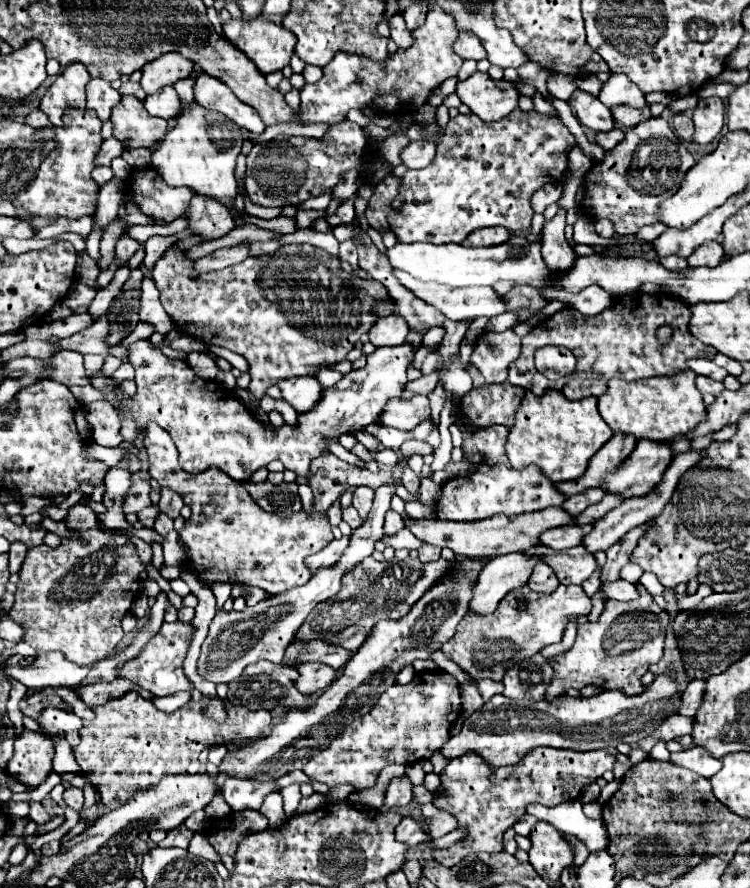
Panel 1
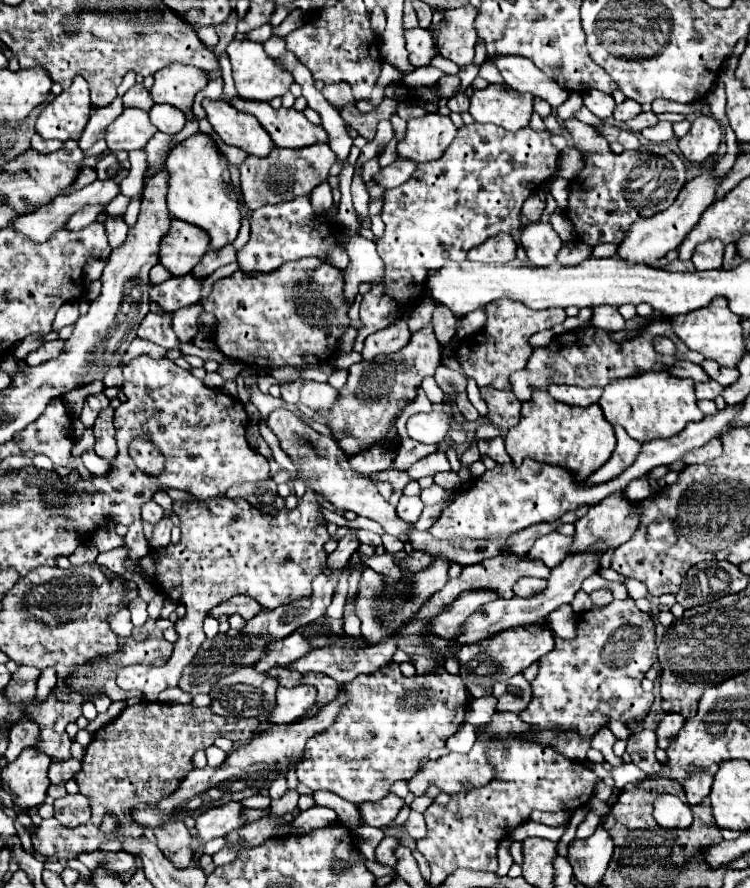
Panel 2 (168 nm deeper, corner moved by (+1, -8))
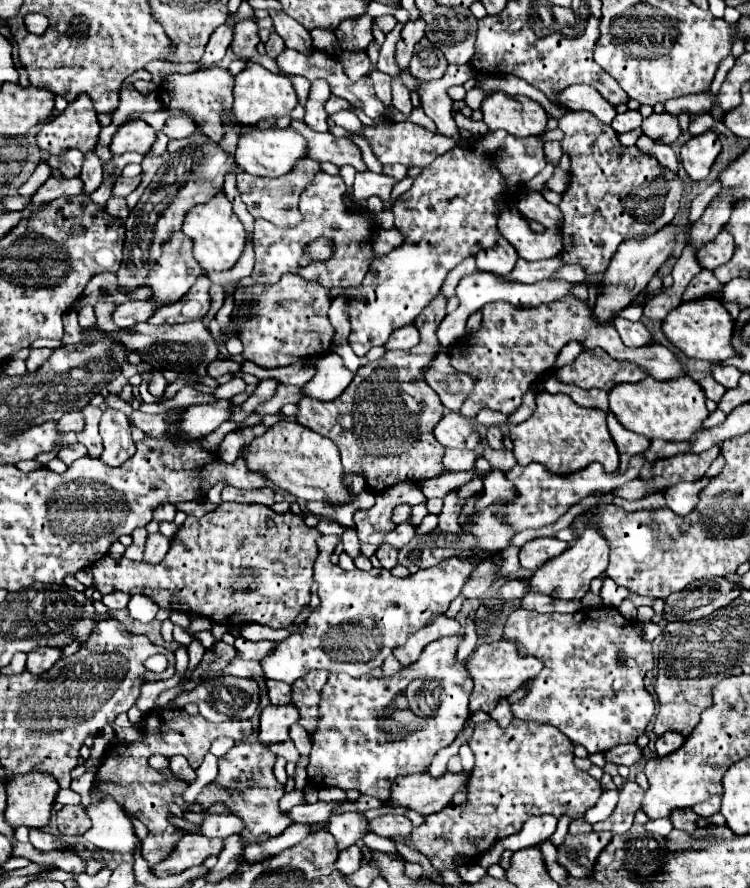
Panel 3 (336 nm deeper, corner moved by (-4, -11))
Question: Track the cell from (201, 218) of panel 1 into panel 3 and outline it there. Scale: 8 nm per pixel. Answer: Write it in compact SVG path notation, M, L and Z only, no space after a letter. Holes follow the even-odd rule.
M174 232L162 246L162 256L156 260L142 286L150 288L152 298L160 302L160 306L166 306L186 296L200 274L202 268L192 256L192 240L182 232Z

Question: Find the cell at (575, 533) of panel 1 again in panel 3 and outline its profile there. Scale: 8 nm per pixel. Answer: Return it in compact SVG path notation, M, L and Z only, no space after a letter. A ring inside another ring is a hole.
M534 538L520 548L520 554L518 554L520 566L528 570L538 570L550 558L560 556L566 548L568 544L556 538Z

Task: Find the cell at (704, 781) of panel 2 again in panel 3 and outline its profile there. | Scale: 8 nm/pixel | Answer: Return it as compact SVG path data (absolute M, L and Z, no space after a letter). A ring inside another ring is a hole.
M712 796L710 800L706 800L706 802L702 802L702 804L698 804L698 806L694 806L692 808L698 816L704 816L704 818L708 818L708 816L712 816L712 814L716 814L718 810L720 810L720 798L716 796Z

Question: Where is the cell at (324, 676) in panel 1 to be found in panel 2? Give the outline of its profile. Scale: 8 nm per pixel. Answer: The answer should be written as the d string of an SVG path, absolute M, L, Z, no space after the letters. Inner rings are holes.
M299 685L291 689L279 687L277 707L269 715L269 721L277 725L289 725L293 721L299 721L313 703L315 703L315 687L311 685Z

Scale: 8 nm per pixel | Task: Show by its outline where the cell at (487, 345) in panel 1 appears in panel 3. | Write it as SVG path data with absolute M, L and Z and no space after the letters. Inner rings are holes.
M576 296L552 302L552 306L536 308L516 308L508 302L490 302L482 308L482 316L484 318L478 332L464 334L460 342L456 342L456 346L448 348L452 368L476 380L472 392L460 408L460 414L468 418L476 416L482 408L498 410L504 414L516 412L522 404L522 396L530 390L532 382L540 374L544 374L544 370L550 370L554 366L560 350L568 342L578 342L586 350L602 348L618 362L632 362L640 366L640 370L656 380L670 380L688 374L680 358L658 342L644 348L624 346L616 328L612 324L596 324L590 316L588 300L578 300Z

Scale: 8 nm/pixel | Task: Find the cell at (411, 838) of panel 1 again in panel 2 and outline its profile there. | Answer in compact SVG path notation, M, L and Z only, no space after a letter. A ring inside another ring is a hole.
M385 837L379 847L375 849L375 855L379 859L379 863L383 865L389 865L389 867L395 867L397 865L397 857L395 857L395 851L401 843L395 839L395 837Z

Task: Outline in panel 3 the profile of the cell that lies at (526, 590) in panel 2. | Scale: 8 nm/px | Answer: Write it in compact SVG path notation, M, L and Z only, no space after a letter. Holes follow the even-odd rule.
M510 580L510 582L506 582L502 586L502 598L504 600L520 600L528 592L530 592L530 588L524 582L520 582L520 580Z

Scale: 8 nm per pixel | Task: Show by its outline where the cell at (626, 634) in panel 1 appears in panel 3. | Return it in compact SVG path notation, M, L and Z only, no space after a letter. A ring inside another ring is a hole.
M518 608L510 614L504 626L504 640L516 642L520 652L544 662L542 672L526 682L526 696L512 704L514 718L548 722L572 738L574 744L584 746L590 754L636 742L636 738L646 732L646 726L654 716L654 698L644 688L642 680L646 672L654 668L652 644L638 636L632 622L628 622L616 608L578 610L574 614L540 614Z

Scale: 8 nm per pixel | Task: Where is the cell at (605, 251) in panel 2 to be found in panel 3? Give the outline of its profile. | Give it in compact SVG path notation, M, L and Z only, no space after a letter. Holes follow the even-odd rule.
M566 264L561 267L550 279L564 279L571 283L584 282L587 274L580 264Z

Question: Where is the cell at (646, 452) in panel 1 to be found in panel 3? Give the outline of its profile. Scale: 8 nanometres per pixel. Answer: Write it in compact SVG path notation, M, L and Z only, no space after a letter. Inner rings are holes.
M590 528L574 544L570 544L564 554L548 560L540 570L534 572L530 580L532 592L540 592L546 596L558 596L564 600L582 600L582 596L590 588L590 582L604 574L608 566L608 554L610 554L610 548L604 536L598 530Z

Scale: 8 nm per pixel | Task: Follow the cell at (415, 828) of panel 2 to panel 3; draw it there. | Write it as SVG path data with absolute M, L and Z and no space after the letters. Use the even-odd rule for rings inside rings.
M386 814L372 820L372 832L384 838L404 838L412 832L412 822L406 816Z

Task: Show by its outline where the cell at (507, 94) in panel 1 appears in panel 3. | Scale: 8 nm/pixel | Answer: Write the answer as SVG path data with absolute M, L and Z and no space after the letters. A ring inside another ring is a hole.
M494 92L482 102L484 122L490 130L506 130L516 138L540 136L546 130L548 114L546 110L526 96L508 96L504 92Z

